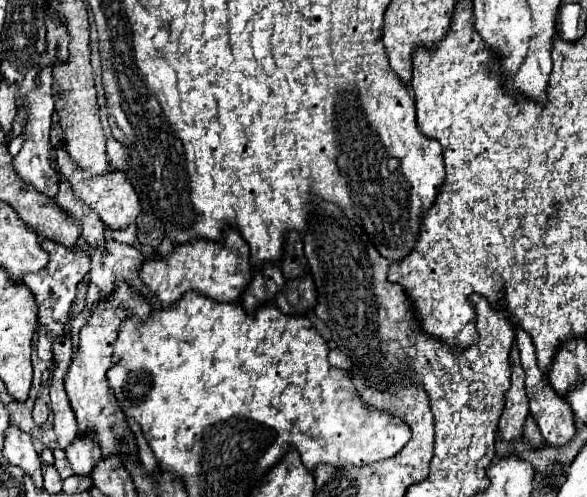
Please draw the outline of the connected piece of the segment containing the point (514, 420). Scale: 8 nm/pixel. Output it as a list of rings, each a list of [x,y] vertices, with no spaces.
[[[512,345],[510,351],[510,367],[512,367],[512,385],[506,393],[506,405],[500,415],[500,433],[506,441],[518,439],[524,431],[524,421],[528,417],[528,395],[524,391],[524,369],[520,365],[518,345]]]

